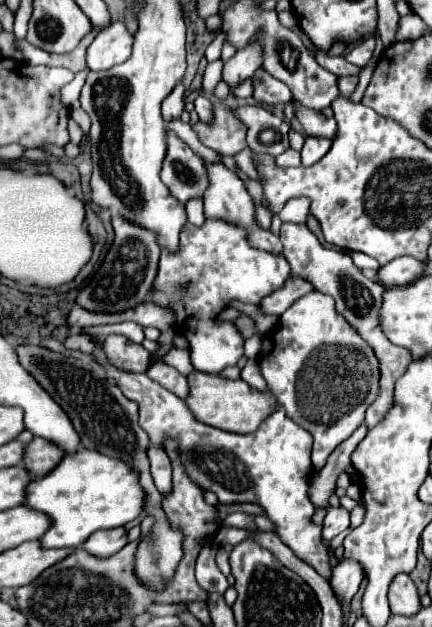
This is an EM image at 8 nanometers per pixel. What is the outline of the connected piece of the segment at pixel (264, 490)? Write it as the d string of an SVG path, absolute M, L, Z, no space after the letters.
M102 338L94 340L94 362L102 366L106 376L116 380L116 386L130 400L140 406L140 424L148 432L150 442L162 444L164 436L176 438L180 442L182 464L190 478L194 478L200 488L212 490L222 504L230 502L258 502L266 508L266 514L278 526L278 536L298 552L322 578L330 578L330 554L322 544L320 528L312 524L314 506L308 498L310 476L312 476L312 436L292 422L282 408L268 416L254 434L232 434L212 428L200 420L194 420L186 402L158 382L150 380L146 374L124 372L110 364L102 352Z

